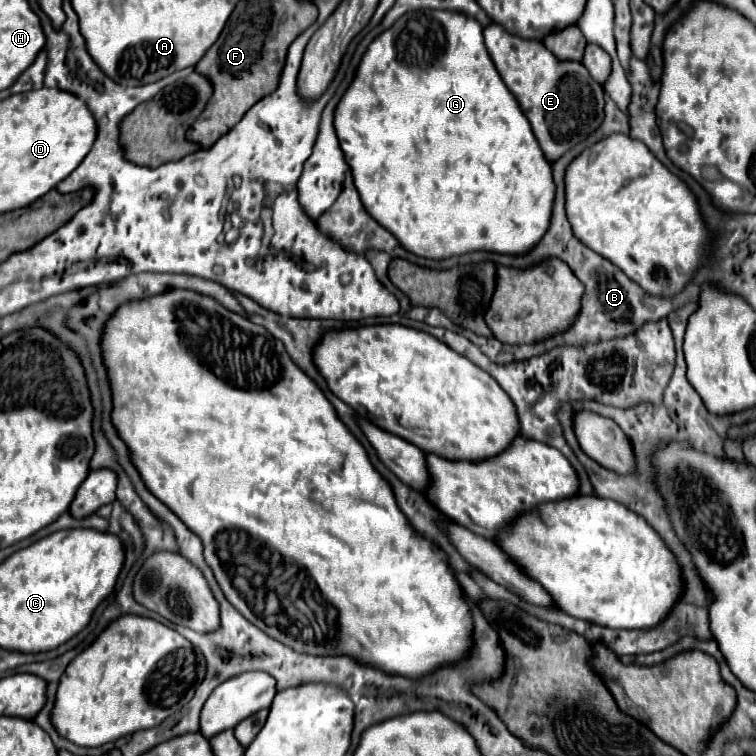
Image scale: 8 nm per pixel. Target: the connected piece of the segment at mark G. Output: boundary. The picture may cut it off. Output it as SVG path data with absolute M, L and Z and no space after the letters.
M425 10L425 12L411 12L399 18L391 30L379 34L367 48L357 76L351 82L349 90L341 98L337 112L335 112L335 128L339 136L341 150L345 154L347 164L351 166L355 186L361 194L361 202L365 210L381 224L395 234L399 244L423 258L429 260L443 260L451 256L463 256L469 252L497 252L509 256L523 256L529 254L545 236L551 226L553 204L555 204L555 182L551 174L551 164L545 160L539 142L527 122L525 114L521 112L515 96L505 86L503 78L499 76L485 44L483 44L483 28L473 18L465 14L447 12L447 10Z

